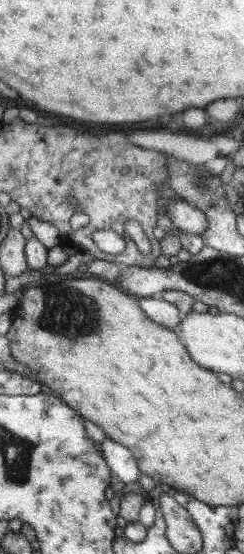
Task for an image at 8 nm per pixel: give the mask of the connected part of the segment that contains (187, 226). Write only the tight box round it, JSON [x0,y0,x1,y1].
[165,199,207,235]

